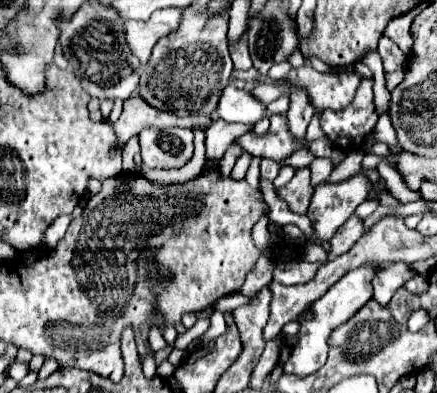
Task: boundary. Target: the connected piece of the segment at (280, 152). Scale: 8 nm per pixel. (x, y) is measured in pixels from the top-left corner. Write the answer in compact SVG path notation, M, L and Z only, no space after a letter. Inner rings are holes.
M271 116L271 126L269 132L259 136L259 134L245 134L235 138L235 144L257 158L271 158L271 160L283 160L291 156L295 150L303 148L305 142L295 142L293 136L287 132L287 118L285 116Z

